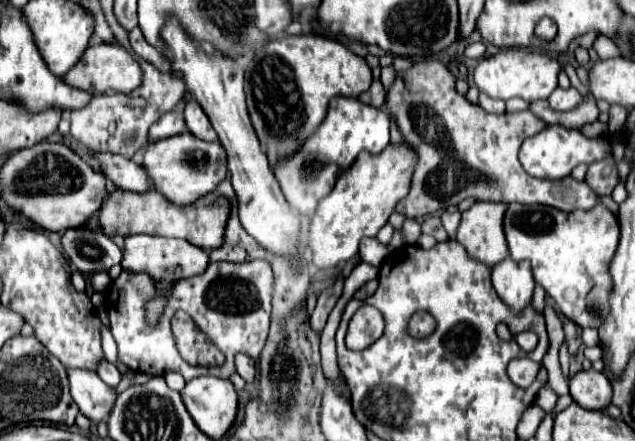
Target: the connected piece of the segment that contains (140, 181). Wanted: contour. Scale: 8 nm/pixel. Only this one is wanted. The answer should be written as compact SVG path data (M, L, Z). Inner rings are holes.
M95 152L95 162L99 164L103 176L117 188L129 192L147 192L153 190L153 182L147 176L143 166L137 166L133 160L127 160L119 154Z

